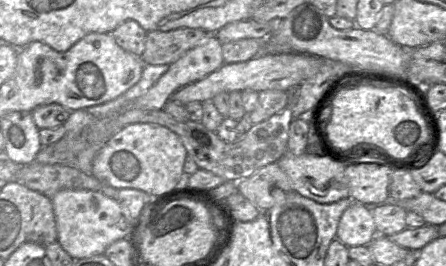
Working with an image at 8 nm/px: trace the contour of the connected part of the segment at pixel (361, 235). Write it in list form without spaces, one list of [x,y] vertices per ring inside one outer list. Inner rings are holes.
[[[353,202],[342,214],[336,238],[347,247],[369,245],[377,236],[371,208]]]

